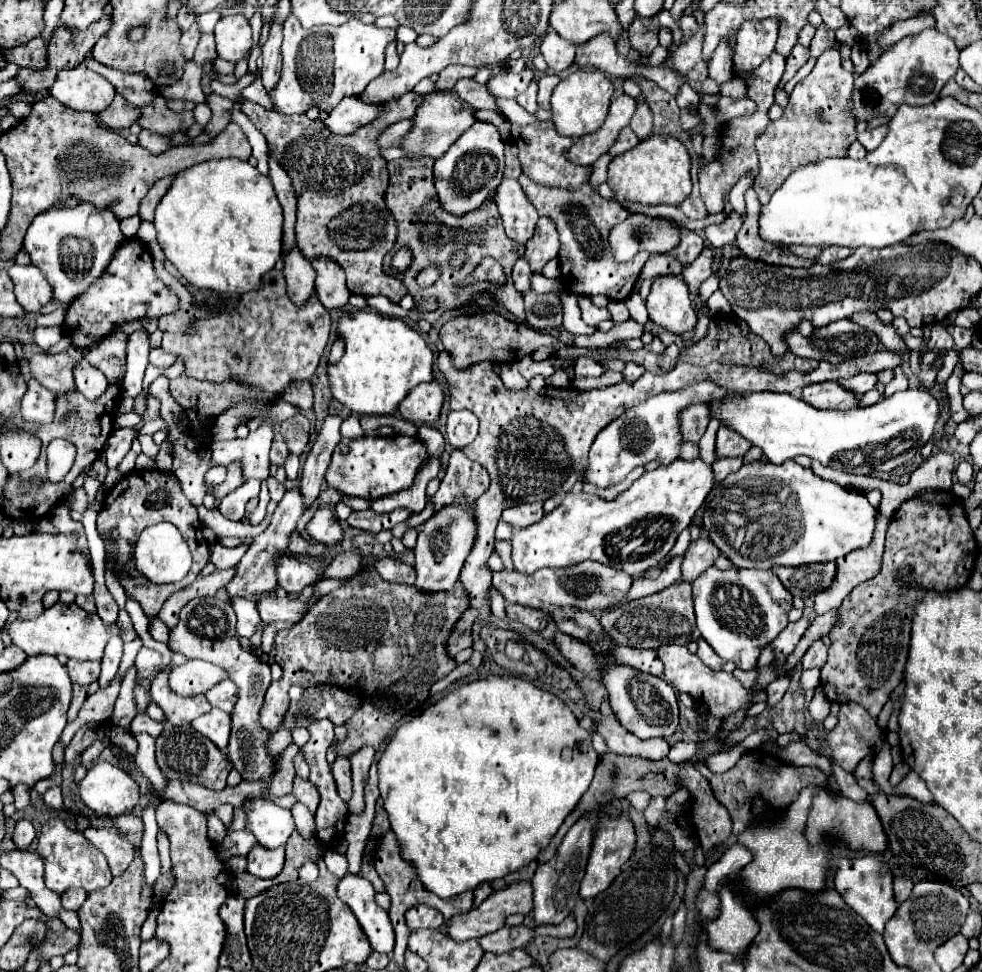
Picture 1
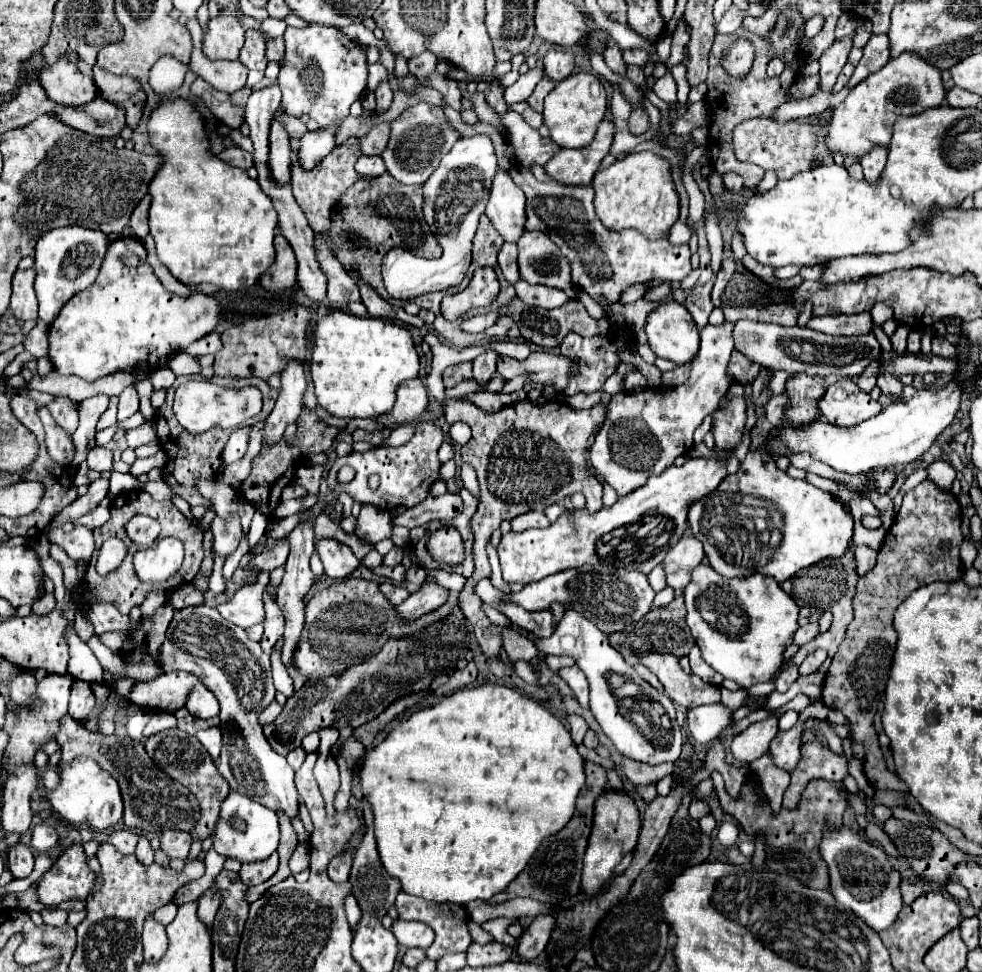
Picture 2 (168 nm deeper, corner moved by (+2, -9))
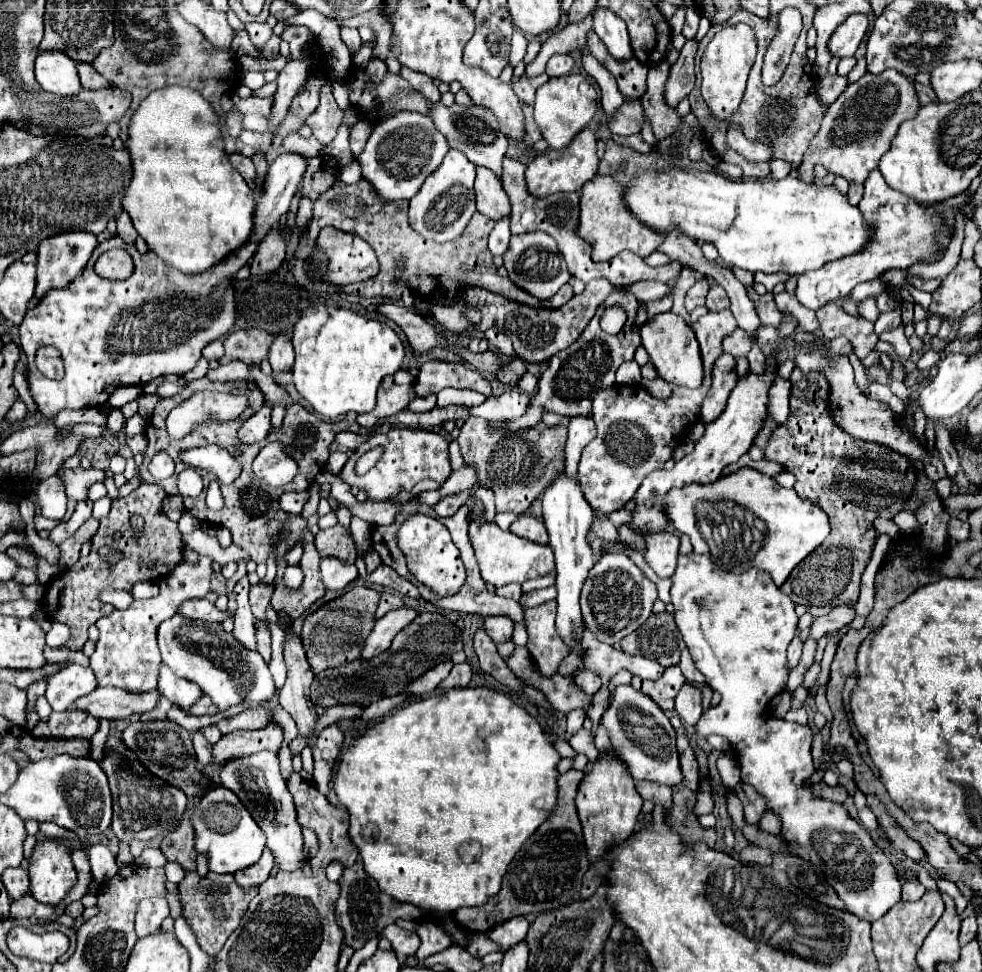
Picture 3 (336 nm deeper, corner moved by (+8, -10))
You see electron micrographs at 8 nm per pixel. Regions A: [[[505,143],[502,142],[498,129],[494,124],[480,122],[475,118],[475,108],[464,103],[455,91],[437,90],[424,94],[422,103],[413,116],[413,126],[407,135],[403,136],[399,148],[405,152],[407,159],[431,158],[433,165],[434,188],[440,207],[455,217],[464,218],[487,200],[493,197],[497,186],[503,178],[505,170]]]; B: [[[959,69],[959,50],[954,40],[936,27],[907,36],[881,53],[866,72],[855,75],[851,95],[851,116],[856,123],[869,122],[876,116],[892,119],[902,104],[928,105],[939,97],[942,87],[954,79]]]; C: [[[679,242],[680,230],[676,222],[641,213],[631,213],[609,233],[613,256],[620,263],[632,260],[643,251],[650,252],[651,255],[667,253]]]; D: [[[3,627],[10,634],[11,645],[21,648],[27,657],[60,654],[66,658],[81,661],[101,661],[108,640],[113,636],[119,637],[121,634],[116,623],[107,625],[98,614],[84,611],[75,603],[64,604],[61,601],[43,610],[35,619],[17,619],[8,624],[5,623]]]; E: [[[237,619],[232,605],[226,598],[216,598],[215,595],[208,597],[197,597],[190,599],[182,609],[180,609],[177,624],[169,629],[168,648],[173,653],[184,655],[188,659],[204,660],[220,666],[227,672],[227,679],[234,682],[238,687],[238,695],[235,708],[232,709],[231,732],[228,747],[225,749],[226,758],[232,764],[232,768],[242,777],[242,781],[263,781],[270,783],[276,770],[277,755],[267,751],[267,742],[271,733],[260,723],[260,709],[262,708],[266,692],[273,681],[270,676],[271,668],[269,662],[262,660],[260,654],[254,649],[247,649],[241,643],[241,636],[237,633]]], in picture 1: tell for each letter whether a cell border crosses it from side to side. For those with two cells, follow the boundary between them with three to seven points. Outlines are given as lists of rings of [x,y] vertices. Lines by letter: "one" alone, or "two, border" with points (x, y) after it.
A: two, border (476, 121), (454, 141), (434, 161)
B: one
C: one
D: one
E: one

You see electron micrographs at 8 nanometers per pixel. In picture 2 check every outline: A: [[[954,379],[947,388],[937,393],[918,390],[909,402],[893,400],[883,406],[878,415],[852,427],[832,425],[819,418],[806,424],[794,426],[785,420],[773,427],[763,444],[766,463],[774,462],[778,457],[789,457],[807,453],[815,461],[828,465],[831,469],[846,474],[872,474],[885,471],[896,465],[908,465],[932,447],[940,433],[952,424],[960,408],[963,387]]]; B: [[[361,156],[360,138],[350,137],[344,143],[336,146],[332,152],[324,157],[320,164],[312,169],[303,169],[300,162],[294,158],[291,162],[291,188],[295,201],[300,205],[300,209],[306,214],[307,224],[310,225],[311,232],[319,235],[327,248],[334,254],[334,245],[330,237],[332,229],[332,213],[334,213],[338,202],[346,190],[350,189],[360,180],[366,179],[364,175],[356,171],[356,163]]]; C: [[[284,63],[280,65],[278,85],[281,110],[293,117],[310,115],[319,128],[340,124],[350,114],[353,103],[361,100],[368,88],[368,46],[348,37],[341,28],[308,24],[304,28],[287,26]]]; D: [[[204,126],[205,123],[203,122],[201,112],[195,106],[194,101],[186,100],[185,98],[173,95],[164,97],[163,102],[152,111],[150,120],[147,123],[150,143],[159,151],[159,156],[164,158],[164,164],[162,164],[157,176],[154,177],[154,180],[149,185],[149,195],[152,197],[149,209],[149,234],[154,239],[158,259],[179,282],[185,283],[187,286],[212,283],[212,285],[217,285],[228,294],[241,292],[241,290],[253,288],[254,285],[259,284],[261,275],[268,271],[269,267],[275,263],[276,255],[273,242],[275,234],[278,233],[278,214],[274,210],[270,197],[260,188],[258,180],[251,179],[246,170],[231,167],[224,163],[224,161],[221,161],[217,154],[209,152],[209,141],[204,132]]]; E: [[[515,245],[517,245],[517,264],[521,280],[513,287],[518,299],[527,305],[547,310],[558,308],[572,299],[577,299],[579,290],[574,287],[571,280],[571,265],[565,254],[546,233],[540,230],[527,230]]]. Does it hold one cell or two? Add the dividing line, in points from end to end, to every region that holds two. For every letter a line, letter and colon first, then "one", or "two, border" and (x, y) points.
A: one
B: one
C: one
D: one
E: two, border (521, 280), (526, 280), (532, 284), (548, 284), (561, 288), (572, 298)

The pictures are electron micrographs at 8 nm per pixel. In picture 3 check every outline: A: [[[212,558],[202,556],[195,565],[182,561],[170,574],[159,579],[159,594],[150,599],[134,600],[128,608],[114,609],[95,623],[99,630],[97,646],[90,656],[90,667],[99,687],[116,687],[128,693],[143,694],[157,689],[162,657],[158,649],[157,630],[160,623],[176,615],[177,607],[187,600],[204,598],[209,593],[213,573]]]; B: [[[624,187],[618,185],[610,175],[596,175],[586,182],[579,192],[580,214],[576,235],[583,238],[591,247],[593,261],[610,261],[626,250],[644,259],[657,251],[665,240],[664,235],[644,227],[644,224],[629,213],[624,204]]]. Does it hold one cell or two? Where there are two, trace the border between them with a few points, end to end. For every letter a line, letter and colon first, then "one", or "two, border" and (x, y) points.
A: one
B: one

